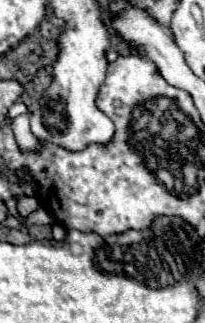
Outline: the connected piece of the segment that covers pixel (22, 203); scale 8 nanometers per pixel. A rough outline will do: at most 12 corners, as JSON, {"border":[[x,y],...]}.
{"border":[[17,196],[17,212],[27,216],[37,208],[37,200]]}

